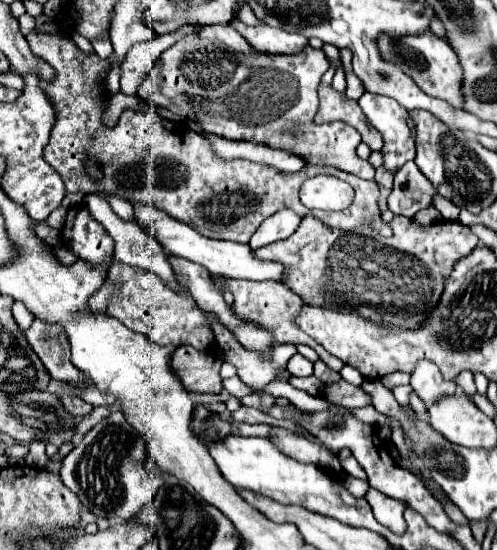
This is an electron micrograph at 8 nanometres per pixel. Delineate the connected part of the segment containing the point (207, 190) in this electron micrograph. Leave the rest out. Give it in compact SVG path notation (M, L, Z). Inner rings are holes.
M32 31L26 40L31 50L39 51L39 57L57 71L55 83L45 85L45 95L49 101L53 101L57 119L49 145L45 147L45 159L61 175L67 193L93 193L95 189L115 193L131 203L147 201L157 205L173 219L195 227L195 231L205 237L249 243L257 227L279 209L291 207L299 217L311 213L317 215L299 201L299 187L309 177L333 171L333 175L351 183L355 189L355 201L351 209L341 213L323 211L323 217L319 215L319 219L323 219L325 225L337 227L341 231L353 231L355 227L367 223L383 237L393 235L391 227L381 219L379 187L375 181L353 177L345 171L339 171L337 167L305 165L297 173L283 173L275 167L247 159L223 161L215 155L207 137L187 129L185 123L169 121L155 111L125 109L113 129L103 127L101 113L105 107L105 87L97 81L97 77L103 69L109 67L109 61L99 59L95 53L87 55L79 51L70 37ZM85 157L91 157L103 165L105 177L99 183L87 175L83 167Z

